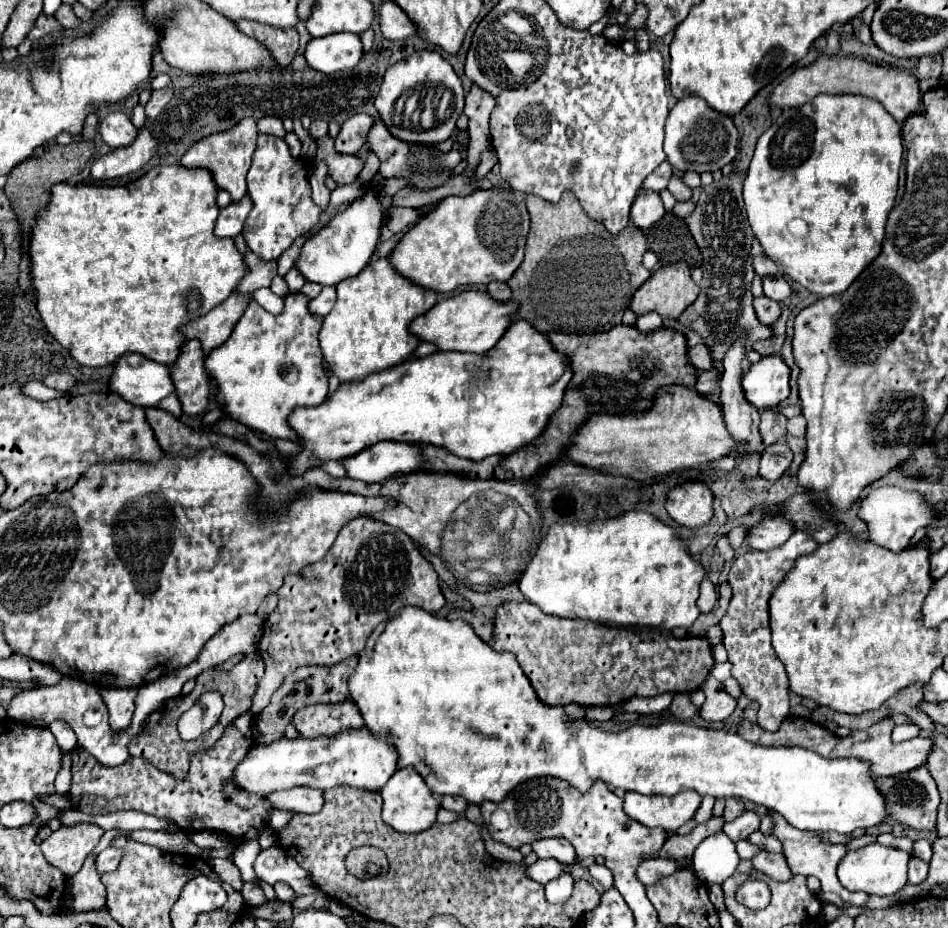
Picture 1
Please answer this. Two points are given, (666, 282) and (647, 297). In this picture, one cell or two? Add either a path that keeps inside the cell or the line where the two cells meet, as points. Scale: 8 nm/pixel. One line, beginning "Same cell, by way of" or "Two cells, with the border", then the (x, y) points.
Same cell, by way of (654, 285)

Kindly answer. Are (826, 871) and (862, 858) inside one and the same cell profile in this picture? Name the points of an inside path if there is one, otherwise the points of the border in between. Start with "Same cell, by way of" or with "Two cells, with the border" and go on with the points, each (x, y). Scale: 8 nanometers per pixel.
Two cells, with the border (848, 851), (844, 858), (840, 859), (836, 871), (840, 883), (848, 891), (864, 892), (871, 896)

